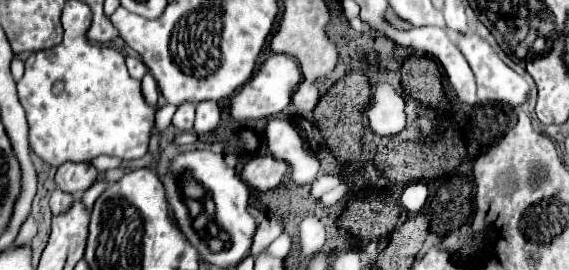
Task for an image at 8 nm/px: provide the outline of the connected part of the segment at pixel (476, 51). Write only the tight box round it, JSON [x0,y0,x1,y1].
[459,34,527,108]

